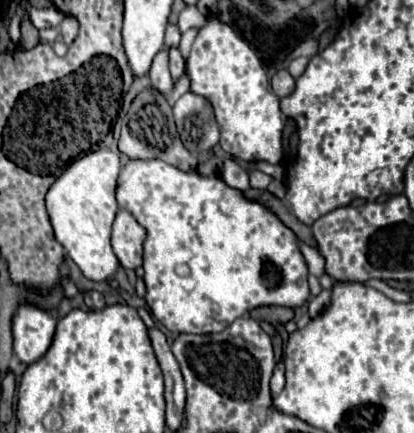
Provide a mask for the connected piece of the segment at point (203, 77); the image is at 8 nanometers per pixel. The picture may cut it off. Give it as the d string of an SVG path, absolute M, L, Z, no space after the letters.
M209 16L207 24L199 28L199 34L193 42L191 54L185 60L185 74L191 80L189 92L203 96L211 102L215 110L215 121L221 130L221 148L235 160L241 162L257 162L265 160L269 164L279 164L283 148L281 148L281 134L283 134L283 114L279 110L279 98L273 94L263 64L257 52L243 40L229 24L221 22L217 16Z

